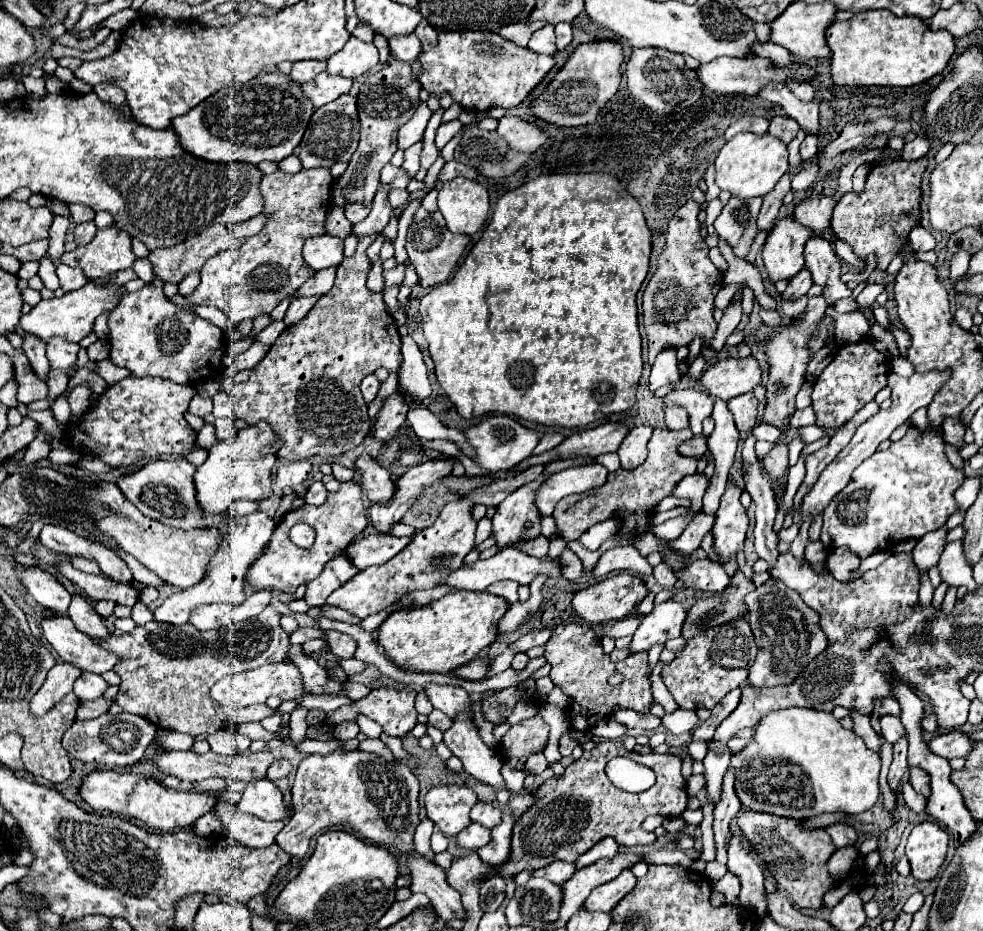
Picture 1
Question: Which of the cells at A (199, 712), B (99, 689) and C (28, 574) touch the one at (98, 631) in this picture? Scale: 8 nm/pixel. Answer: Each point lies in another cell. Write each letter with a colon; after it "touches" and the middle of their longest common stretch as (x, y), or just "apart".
A: touches (104, 639)
B: apart
C: touches (69, 605)

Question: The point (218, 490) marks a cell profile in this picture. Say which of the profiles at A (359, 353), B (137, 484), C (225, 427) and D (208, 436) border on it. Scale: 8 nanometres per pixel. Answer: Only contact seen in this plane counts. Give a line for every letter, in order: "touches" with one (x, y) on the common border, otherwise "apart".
A: touches (272, 429)
B: touches (199, 503)
C: touches (227, 438)
D: touches (212, 444)

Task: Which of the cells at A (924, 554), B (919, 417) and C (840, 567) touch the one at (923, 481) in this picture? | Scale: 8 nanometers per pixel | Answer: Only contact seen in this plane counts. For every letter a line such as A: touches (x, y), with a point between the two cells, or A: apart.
A: touches (931, 531)
B: touches (921, 429)
C: touches (849, 548)

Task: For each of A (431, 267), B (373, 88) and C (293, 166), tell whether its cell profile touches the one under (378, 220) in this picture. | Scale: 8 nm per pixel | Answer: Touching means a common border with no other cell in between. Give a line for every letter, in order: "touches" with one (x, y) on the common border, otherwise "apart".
A: apart
B: touches (375, 194)
C: apart

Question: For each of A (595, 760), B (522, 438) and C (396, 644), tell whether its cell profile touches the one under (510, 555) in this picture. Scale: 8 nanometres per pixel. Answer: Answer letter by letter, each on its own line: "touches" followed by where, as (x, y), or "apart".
A: apart
B: apart
C: touches (470, 590)

